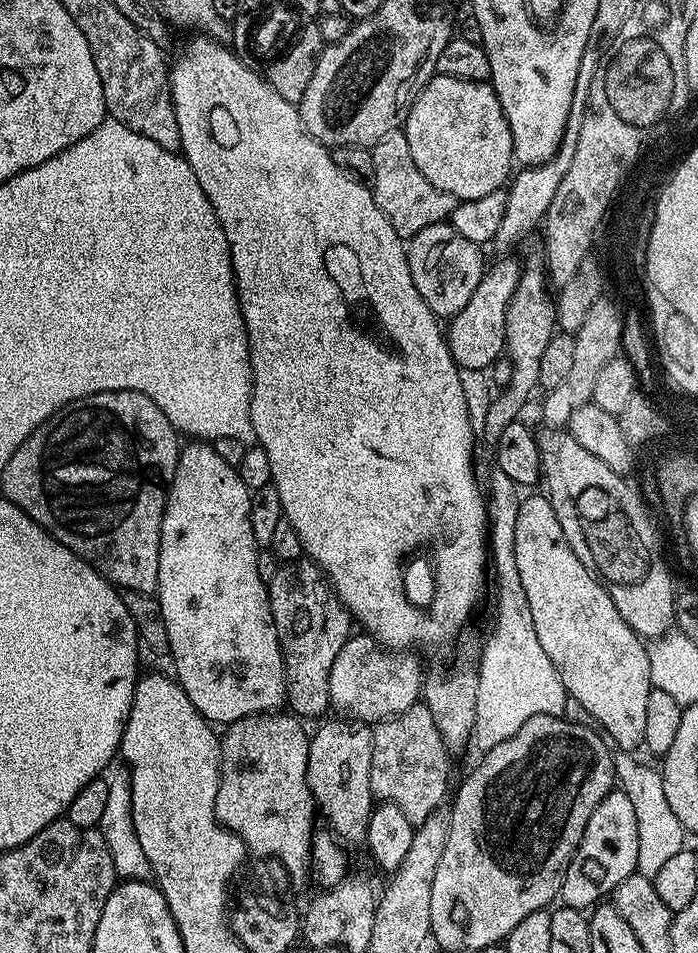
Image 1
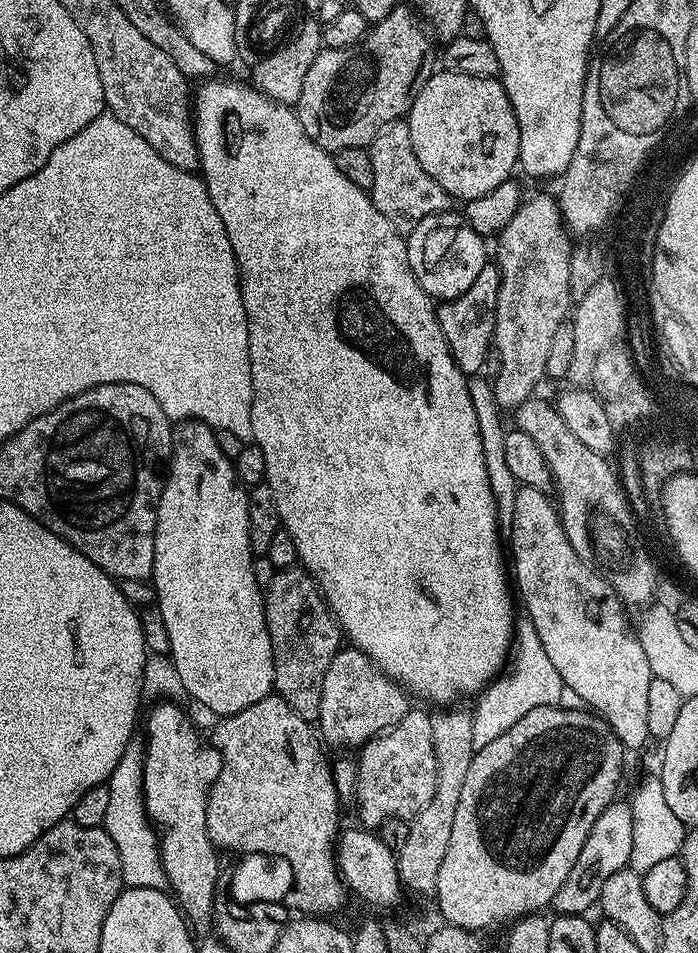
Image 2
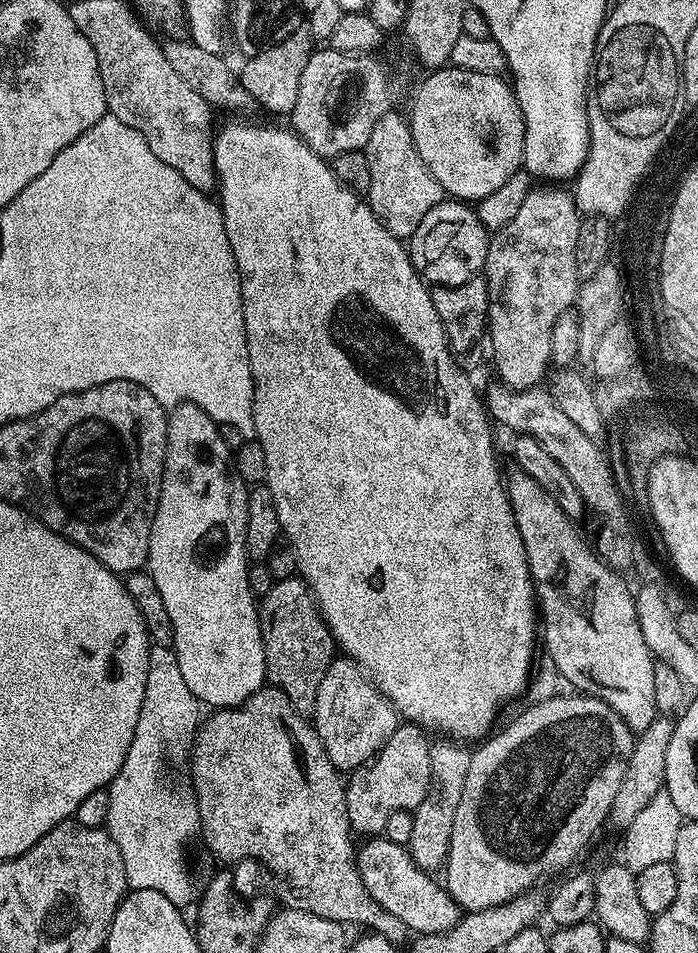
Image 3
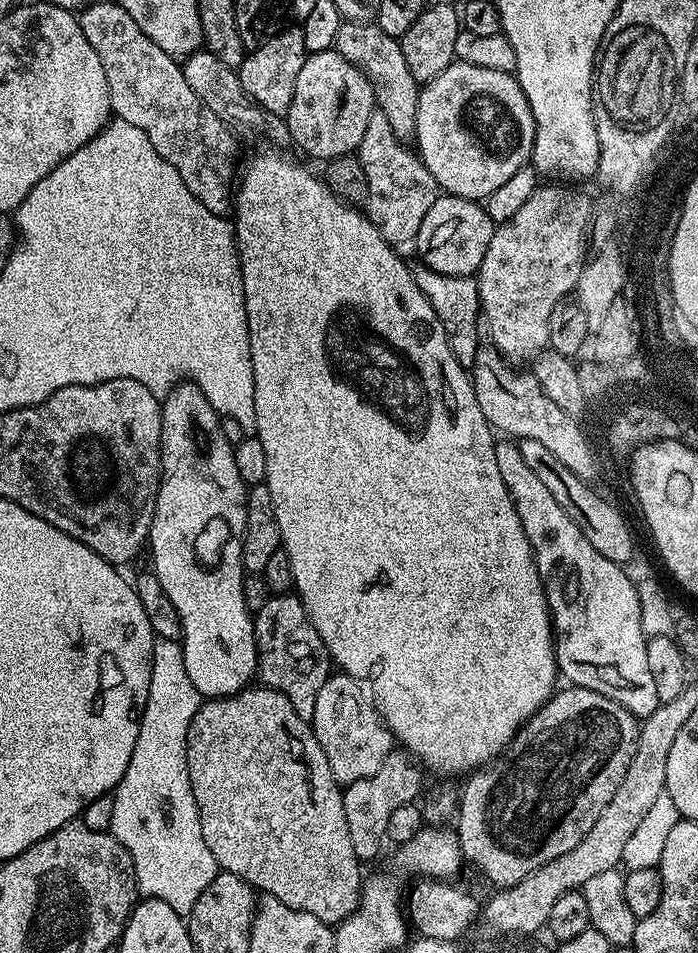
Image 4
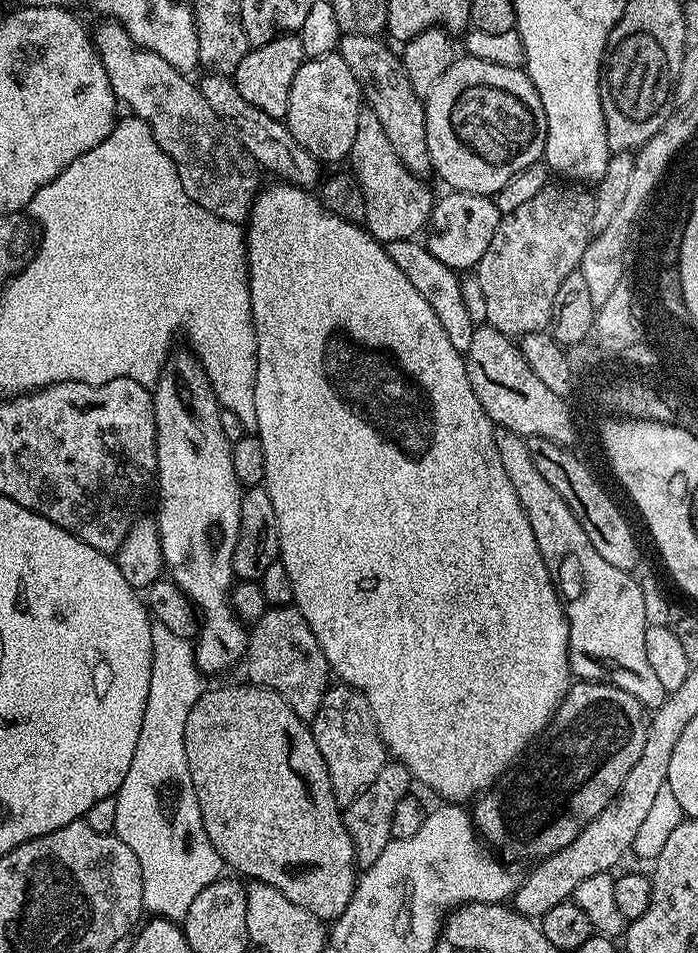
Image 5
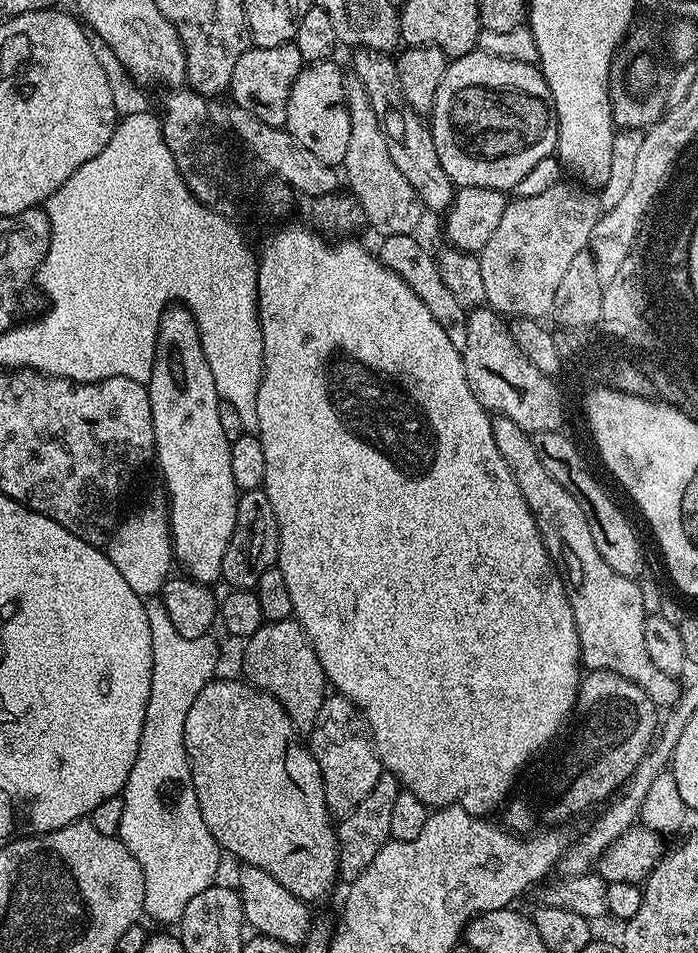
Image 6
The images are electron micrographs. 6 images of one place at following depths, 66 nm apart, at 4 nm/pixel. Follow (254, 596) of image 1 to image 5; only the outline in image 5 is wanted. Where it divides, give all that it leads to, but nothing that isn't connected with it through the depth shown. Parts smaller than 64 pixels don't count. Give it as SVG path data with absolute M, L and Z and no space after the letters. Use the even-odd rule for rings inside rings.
M173 351L168 359L164 361L164 369L160 371L160 381L154 385L152 392L152 405L156 415L156 478L155 487L160 487L160 509L154 513L156 529L162 542L162 558L167 575L172 583L178 585L187 594L193 605L199 609L198 631L194 637L194 647L196 650L196 664L201 673L224 672L231 664L241 663L248 646L248 632L240 619L232 613L232 602L229 596L231 593L234 577L232 574L232 559L234 558L234 546L238 546L238 530L240 529L240 498L242 495L242 485L234 474L234 462L232 461L232 444L222 434L222 422L220 421L220 401L212 394L212 383L204 372L204 367L191 351Z

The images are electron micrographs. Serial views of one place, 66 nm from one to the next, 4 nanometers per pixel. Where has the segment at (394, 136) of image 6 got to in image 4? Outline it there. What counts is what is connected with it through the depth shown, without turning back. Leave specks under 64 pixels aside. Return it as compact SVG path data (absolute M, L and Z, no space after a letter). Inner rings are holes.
M349 20L338 26L334 50L358 66L362 74L366 74L374 90L377 109L384 115L386 122L390 122L390 130L394 130L394 134L402 141L415 141L421 85L414 74L410 74L410 66L406 66L406 57L402 55L399 39L386 34L386 30L382 30L375 22Z

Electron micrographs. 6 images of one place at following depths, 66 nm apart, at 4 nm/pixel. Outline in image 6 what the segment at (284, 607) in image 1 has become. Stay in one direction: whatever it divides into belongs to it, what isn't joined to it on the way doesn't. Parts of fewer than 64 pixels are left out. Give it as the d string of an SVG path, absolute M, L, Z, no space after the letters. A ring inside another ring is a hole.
M294 618L287 620L269 620L260 625L254 635L247 637L244 648L244 672L247 683L254 684L271 696L286 710L297 732L311 733L312 727L318 722L318 714L326 699L326 681L324 671L318 662L318 654L306 634L306 630Z

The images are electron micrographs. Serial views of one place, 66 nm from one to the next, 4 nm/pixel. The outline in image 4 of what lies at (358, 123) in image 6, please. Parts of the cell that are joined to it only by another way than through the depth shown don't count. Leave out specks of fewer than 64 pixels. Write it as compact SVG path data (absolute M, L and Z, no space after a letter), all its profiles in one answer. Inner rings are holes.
M378 110L372 113L366 134L362 134L358 155L368 187L368 221L389 244L411 245L418 234L418 226L422 226L422 218L426 218L426 210L434 206L438 195L434 174L430 174L419 155L405 141L400 140L394 130L390 130L390 122L386 122L386 118Z

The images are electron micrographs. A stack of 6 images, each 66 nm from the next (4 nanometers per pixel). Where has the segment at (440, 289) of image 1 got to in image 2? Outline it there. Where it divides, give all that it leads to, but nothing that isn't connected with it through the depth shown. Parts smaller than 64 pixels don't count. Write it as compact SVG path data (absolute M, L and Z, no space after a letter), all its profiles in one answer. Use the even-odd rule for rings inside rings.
M459 211L439 212L430 218L422 218L414 231L407 233L406 243L410 270L414 270L414 278L418 278L418 286L431 296L433 301L453 300L470 286L474 286L474 278L482 274L486 257L484 257L485 237L479 236Z

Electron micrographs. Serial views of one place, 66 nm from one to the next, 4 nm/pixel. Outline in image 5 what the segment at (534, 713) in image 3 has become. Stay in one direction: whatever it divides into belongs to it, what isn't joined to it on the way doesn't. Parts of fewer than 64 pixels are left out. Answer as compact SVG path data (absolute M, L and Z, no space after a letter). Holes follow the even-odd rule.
M573 683L553 712L552 721L519 761L520 768L519 764L513 767L491 788L475 797L470 815L481 841L495 849L499 859L505 862L539 862L545 856L553 856L558 850L570 846L581 830L606 810L622 782L626 782L626 774L630 774L634 762L638 762L642 754L648 722L645 705L640 704L638 698L626 694L626 690L618 690L613 684Z

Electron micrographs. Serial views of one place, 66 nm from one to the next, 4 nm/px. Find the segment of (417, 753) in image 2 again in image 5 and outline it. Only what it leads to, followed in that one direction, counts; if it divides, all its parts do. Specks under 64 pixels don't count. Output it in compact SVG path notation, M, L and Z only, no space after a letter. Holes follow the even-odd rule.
M386 762L382 770L378 770L378 778L374 778L374 782L370 782L370 786L366 786L366 790L362 790L362 794L343 809L344 825L350 834L357 869L374 866L378 854L382 854L393 840L390 822L394 818L394 806L398 806L403 796L409 795L411 788L408 787L413 787L413 784L413 778L403 764Z

